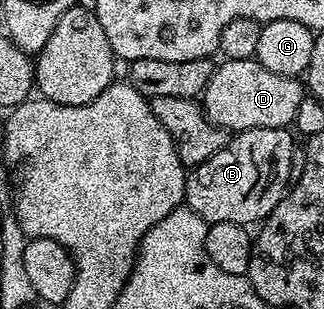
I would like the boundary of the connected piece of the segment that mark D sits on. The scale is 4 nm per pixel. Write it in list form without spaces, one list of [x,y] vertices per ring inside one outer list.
[[[255,58],[225,60],[213,69],[203,93],[203,107],[212,124],[218,124],[220,128],[233,134],[252,128],[289,128],[295,118],[295,110],[299,110],[299,102],[303,102],[306,94],[306,85],[298,77],[271,74],[271,70],[267,70],[267,66],[263,66]]]

